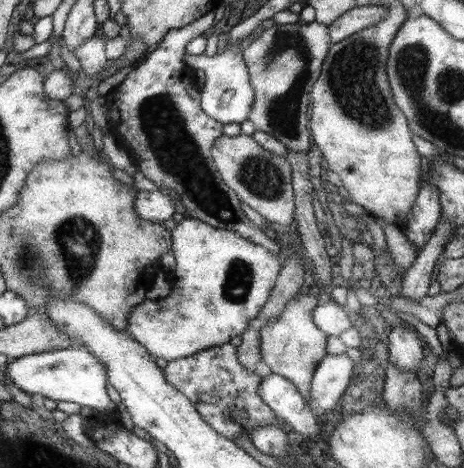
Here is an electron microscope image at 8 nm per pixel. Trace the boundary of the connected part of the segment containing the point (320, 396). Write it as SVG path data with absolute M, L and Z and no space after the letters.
M325 354L311 377L309 396L321 410L335 406L349 384L353 364L345 354Z

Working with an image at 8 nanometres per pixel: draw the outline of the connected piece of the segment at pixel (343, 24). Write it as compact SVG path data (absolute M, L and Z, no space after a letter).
M379 4L354 7L347 10L328 25L327 37L329 37L329 43L339 43L355 32L372 27L384 16L384 13L383 6Z

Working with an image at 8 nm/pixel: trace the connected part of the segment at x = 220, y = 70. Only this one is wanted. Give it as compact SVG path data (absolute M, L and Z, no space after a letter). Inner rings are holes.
M230 46L228 50L214 56L188 56L185 54L183 60L186 67L194 70L200 69L204 72L205 80L203 88L199 90L199 100L201 110L208 118L221 125L233 123L240 125L247 119L254 101L253 88L249 84L247 68L242 60L242 52L236 46Z

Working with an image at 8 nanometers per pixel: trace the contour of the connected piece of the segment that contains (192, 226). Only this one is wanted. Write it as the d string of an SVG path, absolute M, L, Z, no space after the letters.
M183 218L175 224L170 235L175 260L175 276L169 282L170 291L161 299L145 299L137 304L129 312L125 328L149 354L165 361L192 356L205 348L228 343L231 336L239 336L245 324L257 316L259 308L269 297L280 270L278 256L262 246L241 238L236 232L213 228L195 218Z

